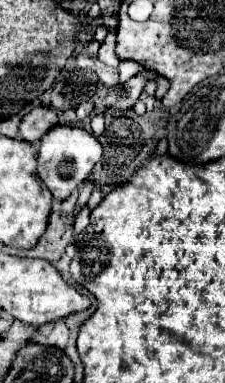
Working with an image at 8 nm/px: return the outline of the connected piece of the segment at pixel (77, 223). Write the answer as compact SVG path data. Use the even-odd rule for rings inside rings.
M88 205L83 207L81 212L77 215L77 217L74 220L74 231L75 234L80 233L83 231L89 224L89 217L90 217L90 210Z

